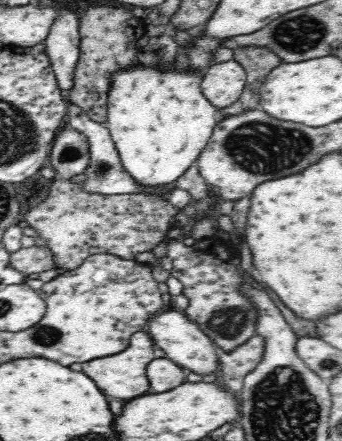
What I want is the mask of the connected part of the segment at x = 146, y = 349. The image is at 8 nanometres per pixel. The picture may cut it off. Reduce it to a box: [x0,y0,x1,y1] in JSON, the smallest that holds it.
[83,331,155,399]

